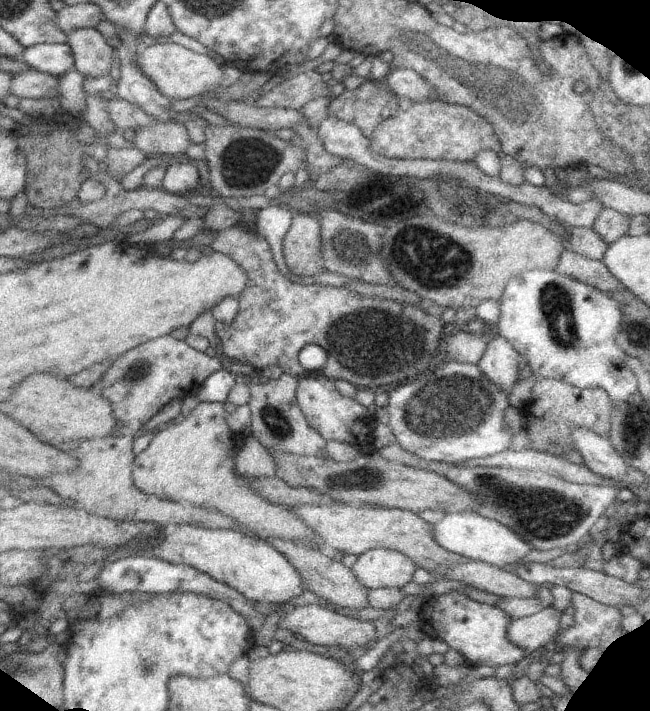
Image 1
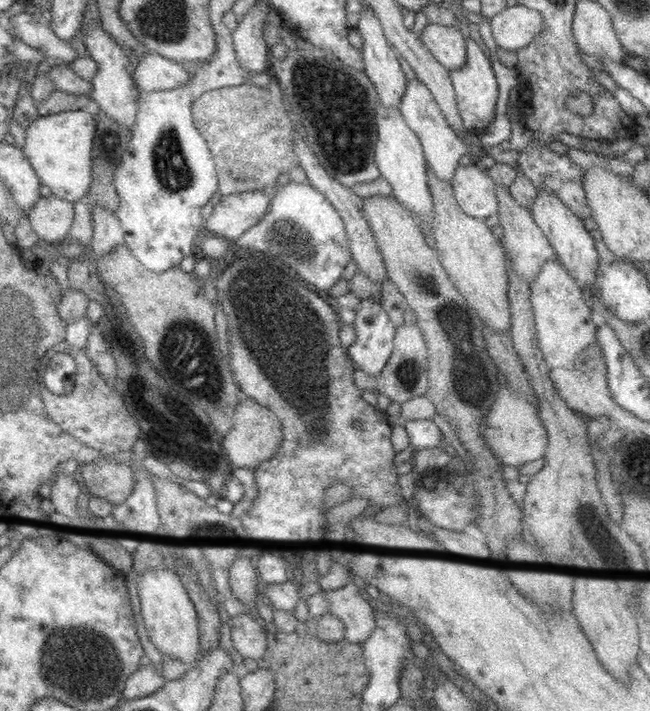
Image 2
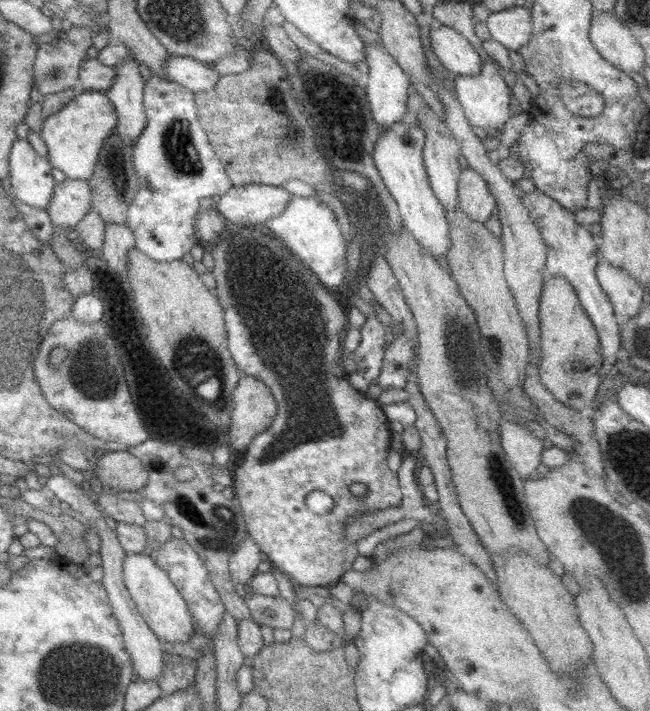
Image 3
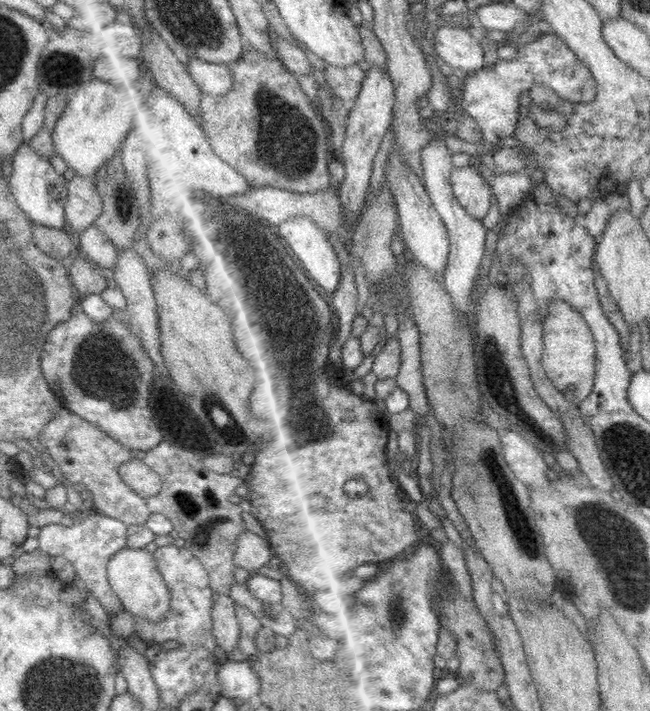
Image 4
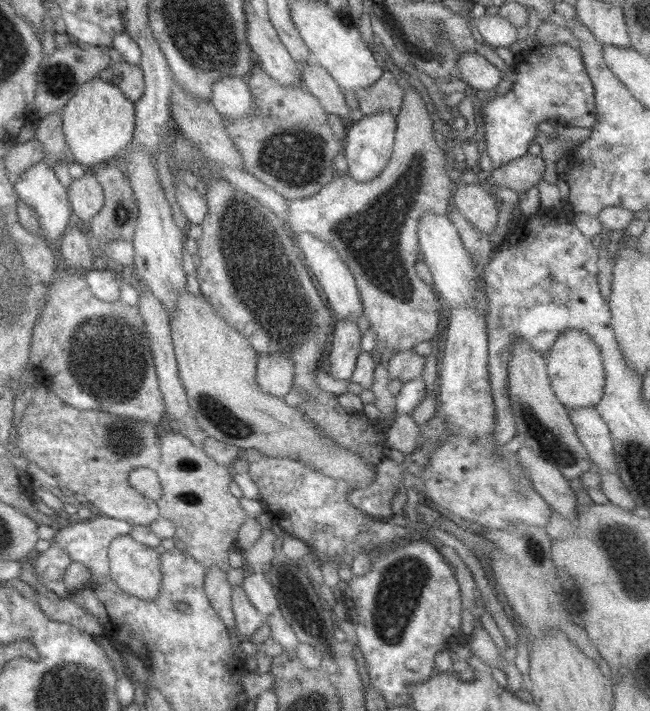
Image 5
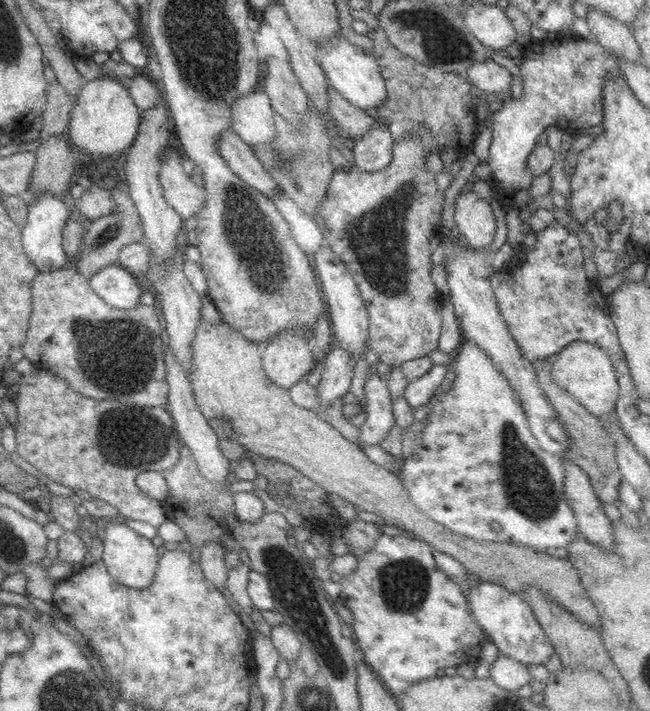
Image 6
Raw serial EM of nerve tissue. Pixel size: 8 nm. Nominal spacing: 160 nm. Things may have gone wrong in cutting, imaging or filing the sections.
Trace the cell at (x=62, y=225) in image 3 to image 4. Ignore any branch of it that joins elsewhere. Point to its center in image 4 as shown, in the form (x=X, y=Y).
(x=83, y=204)

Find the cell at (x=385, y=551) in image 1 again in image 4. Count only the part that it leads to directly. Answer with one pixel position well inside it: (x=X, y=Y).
(x=475, y=194)

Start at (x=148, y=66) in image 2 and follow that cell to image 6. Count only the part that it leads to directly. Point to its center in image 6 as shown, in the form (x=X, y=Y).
(x=252, y=117)

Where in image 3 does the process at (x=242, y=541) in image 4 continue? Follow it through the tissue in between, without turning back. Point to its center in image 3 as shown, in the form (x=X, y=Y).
(x=244, y=565)

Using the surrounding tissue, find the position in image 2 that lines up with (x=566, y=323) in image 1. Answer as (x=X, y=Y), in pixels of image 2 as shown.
(x=151, y=190)

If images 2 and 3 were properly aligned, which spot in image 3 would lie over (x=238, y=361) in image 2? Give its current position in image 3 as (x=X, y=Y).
(x=237, y=348)

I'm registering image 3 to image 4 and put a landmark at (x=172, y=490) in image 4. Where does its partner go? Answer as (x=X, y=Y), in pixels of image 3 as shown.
(x=168, y=484)

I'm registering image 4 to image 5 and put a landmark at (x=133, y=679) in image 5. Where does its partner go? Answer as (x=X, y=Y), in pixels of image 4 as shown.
(x=122, y=681)

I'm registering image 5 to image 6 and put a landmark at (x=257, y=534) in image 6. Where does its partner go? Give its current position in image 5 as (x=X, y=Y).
(x=260, y=538)

